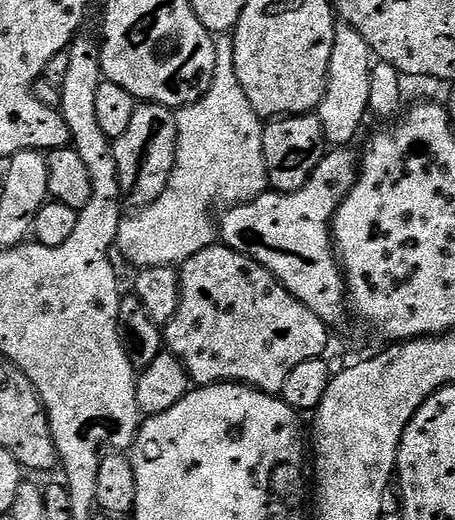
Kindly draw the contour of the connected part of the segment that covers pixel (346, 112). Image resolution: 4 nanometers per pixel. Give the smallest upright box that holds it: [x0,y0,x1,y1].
[318,23,374,147]

